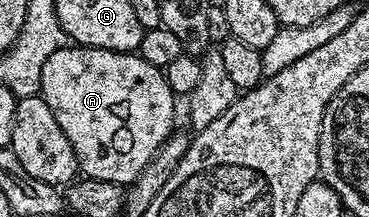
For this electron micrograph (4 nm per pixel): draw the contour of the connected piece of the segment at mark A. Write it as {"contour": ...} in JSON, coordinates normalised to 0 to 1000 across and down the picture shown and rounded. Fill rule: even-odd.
{"contour":[[[184,207],[154,226],[122,318],[111,318],[111,433],[144,502],[165,613],[187,631],[214,783],[233,820],[352,853],[385,797],[431,677],[469,618],[480,442],[458,410],[453,350],[434,313],[404,300],[374,244],[287,235],[260,217]]]}

